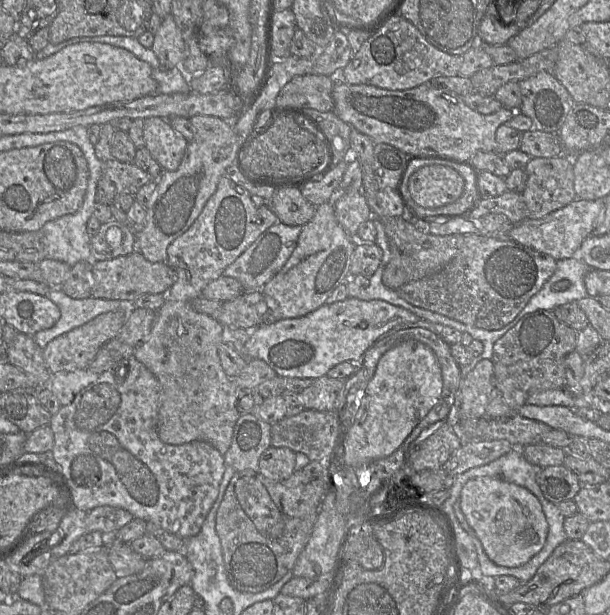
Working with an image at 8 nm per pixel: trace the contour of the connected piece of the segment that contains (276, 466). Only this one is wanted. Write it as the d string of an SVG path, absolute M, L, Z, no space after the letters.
M270 446L260 456L257 471L274 481L289 478L296 470L296 453L286 447Z

